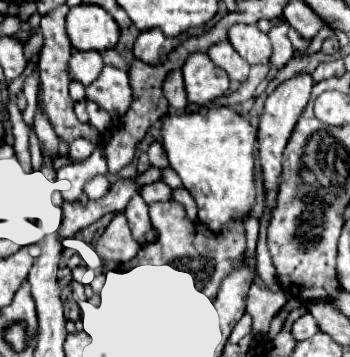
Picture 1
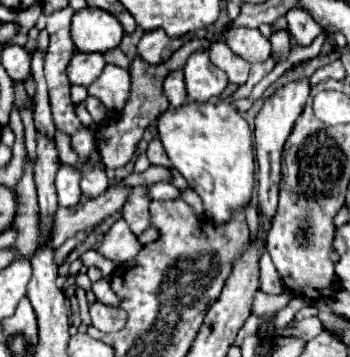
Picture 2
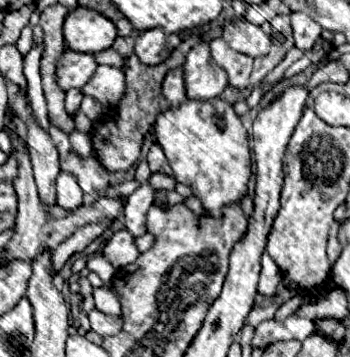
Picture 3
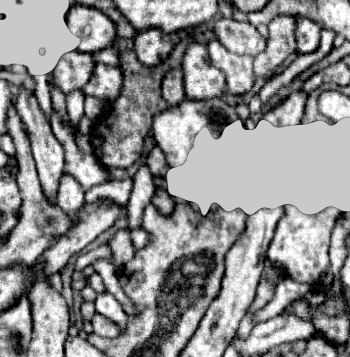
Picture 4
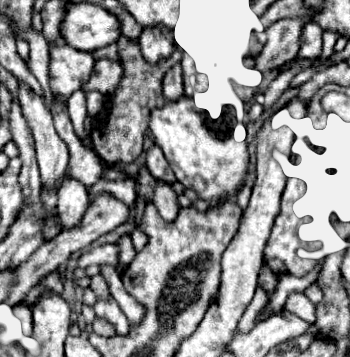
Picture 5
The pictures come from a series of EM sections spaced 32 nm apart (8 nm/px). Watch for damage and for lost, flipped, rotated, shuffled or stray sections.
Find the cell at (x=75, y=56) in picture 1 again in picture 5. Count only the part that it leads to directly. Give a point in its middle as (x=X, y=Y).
(x=70, y=70)

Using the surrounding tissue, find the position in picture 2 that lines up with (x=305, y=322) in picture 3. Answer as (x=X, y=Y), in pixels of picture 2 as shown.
(x=312, y=321)

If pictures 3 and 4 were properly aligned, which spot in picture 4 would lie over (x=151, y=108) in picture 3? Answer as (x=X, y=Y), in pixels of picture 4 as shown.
(x=151, y=110)

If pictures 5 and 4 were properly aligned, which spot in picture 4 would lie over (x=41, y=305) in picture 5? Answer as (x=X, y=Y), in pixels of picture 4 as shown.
(x=41, y=308)

